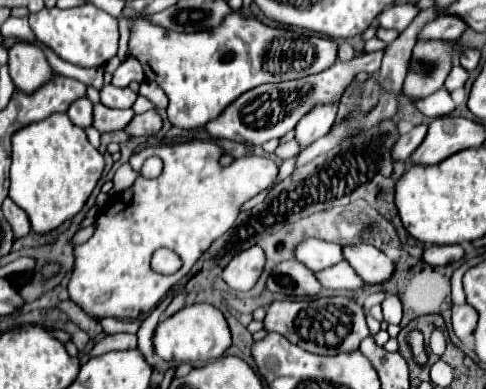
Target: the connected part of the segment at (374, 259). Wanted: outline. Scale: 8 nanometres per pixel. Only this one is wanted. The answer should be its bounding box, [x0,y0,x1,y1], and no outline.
[343,245,395,285]

